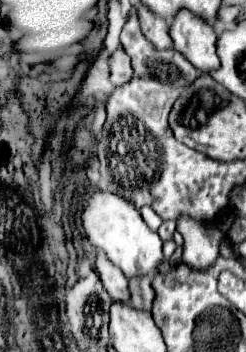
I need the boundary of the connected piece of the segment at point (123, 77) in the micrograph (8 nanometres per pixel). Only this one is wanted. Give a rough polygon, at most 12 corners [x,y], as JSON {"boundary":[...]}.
{"boundary":[[123,50],[109,56],[111,84],[121,86],[131,78],[131,60]]}

